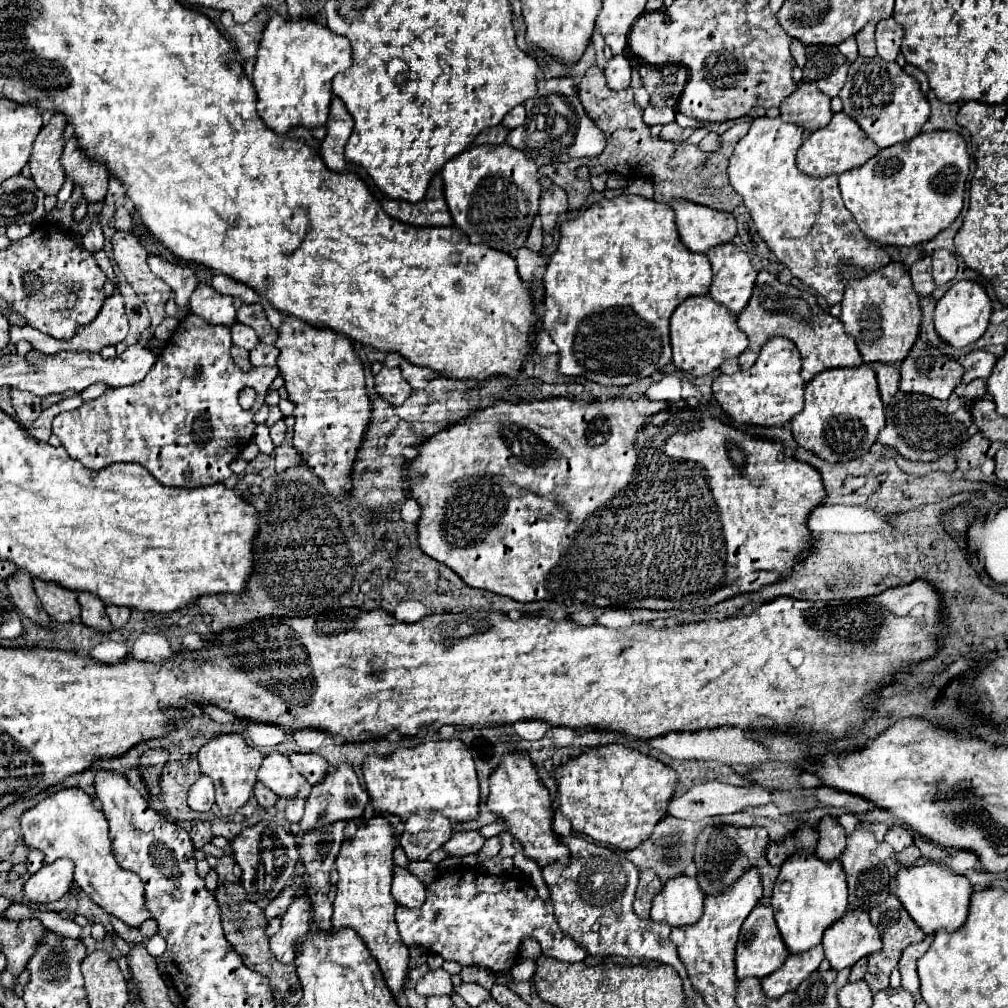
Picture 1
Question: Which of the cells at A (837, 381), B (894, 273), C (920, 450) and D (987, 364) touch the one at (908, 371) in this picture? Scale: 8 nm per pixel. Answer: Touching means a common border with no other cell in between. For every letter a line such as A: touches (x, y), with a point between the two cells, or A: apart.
A: apart
B: touches (906, 356)
C: touches (927, 395)
D: touches (963, 370)

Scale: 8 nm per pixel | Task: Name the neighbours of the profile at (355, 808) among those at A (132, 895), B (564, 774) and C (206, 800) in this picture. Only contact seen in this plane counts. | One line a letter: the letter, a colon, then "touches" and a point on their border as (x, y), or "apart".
A: apart
B: apart
C: apart

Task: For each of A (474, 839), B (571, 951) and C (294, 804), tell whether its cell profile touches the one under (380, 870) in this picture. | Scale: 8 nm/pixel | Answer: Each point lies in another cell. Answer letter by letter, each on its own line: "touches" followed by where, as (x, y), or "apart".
A: apart
B: touches (397, 927)
C: apart

